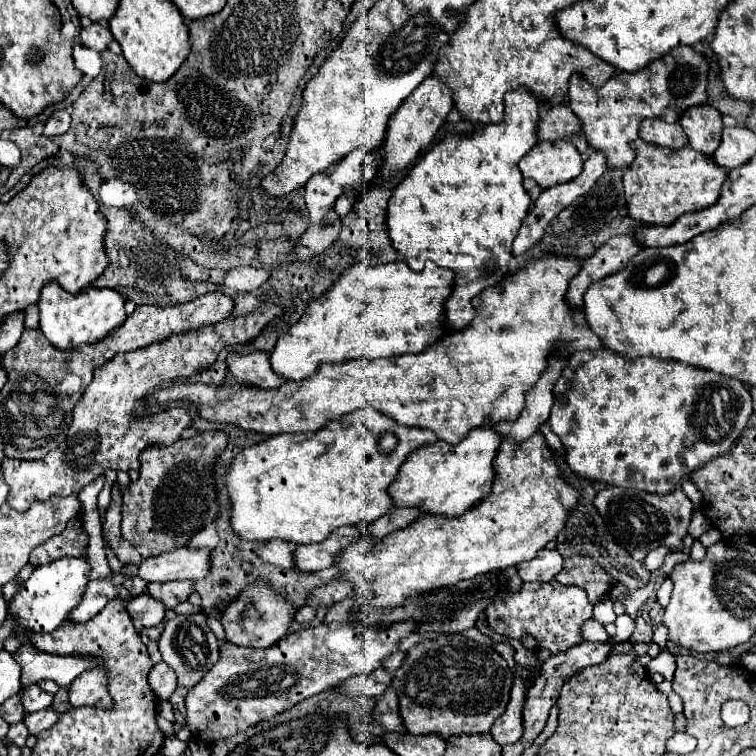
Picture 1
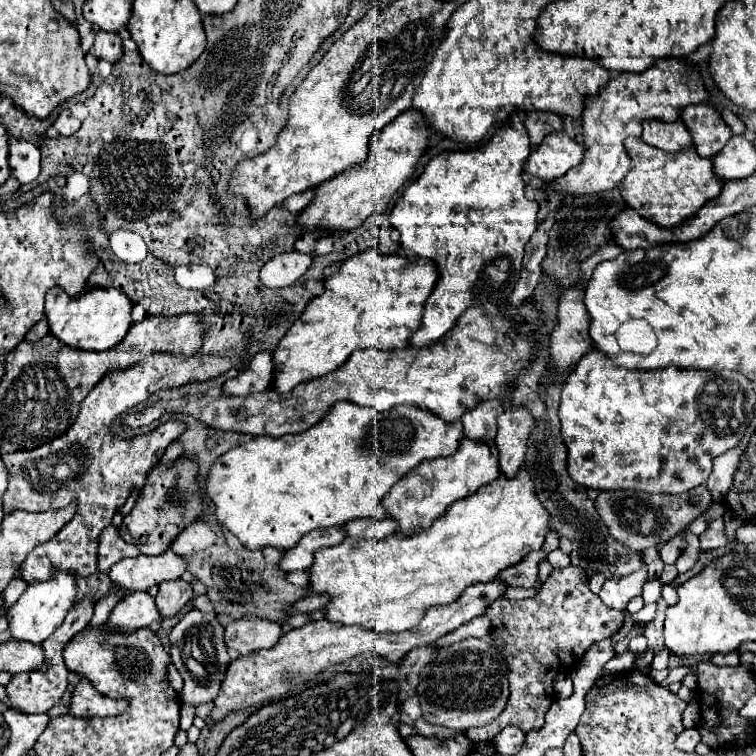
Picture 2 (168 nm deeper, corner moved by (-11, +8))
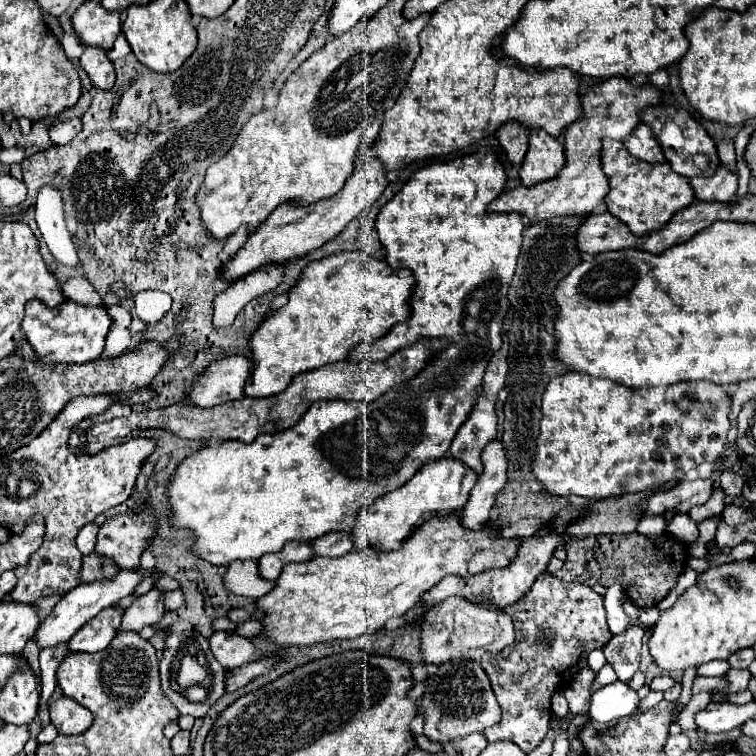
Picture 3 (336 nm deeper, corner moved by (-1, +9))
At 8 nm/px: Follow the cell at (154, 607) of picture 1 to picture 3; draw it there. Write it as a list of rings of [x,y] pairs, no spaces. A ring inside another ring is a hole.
[[[105,608],[105,612],[97,614],[89,624],[81,628],[69,642],[67,648],[69,652],[99,652],[109,646],[109,642],[117,636],[117,630],[121,624],[121,610],[115,608]]]

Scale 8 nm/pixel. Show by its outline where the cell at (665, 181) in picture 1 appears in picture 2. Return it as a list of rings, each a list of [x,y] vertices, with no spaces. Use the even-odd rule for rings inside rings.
[[[627,137],[625,149],[633,159],[633,169],[621,183],[623,199],[641,217],[661,227],[675,227],[683,223],[687,217],[693,217],[707,201],[719,197],[721,193],[723,181],[715,177],[713,161],[699,157],[691,147],[685,147],[679,153],[667,153],[643,143],[637,137]]]

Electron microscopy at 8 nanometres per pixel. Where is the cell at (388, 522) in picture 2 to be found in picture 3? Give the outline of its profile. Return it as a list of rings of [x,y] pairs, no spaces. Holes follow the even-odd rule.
[[[335,532],[335,534],[325,534],[317,540],[313,540],[311,546],[313,546],[315,556],[339,558],[339,556],[345,556],[347,552],[353,550],[353,538],[351,538],[351,534]]]

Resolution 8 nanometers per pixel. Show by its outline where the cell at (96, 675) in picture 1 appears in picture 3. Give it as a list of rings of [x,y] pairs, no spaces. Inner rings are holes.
[[[67,696],[59,698],[57,702],[53,702],[49,706],[49,716],[51,716],[51,722],[55,724],[57,732],[63,736],[81,734],[93,722],[93,714],[87,708],[79,706],[75,700],[69,700]]]

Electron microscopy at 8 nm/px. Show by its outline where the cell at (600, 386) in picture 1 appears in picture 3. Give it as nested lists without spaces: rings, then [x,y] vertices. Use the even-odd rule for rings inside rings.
[[[567,372],[553,378],[543,394],[543,418],[539,422],[539,438],[531,468],[537,482],[541,482],[549,496],[581,496],[587,500],[601,500],[661,488],[673,478],[683,480],[683,476],[695,470],[701,462],[713,462],[723,452],[729,430],[729,408],[731,398],[725,384],[681,382],[667,388],[659,386],[633,390],[603,378]]]

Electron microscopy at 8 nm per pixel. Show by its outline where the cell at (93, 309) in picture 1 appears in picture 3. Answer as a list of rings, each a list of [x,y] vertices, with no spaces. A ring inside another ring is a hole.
[[[29,300],[25,306],[25,318],[21,330],[27,342],[33,346],[37,358],[45,364],[85,364],[101,356],[105,348],[105,336],[109,332],[111,318],[105,306],[81,306],[71,300],[59,304],[57,308],[47,308],[39,300]]]

